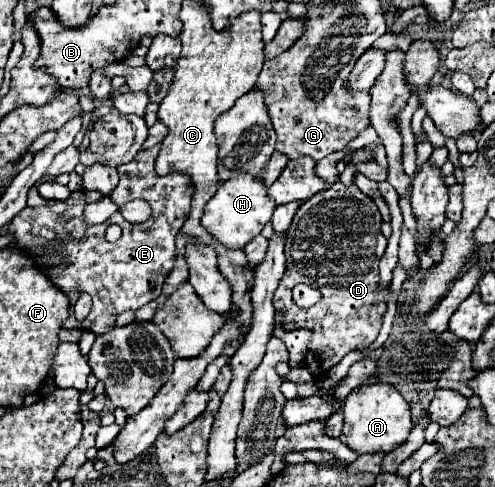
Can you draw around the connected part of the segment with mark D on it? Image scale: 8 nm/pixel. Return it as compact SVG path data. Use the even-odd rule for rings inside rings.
M332 184L326 192L314 194L308 202L300 206L296 212L292 226L286 236L286 272L274 294L274 306L284 314L284 330L308 328L312 330L312 338L308 344L308 352L334 352L334 356L306 356L304 366L310 370L314 378L324 378L332 366L336 366L348 352L368 348L382 326L382 316L386 312L390 292L380 288L378 278L378 262L386 250L386 238L380 232L382 218L372 198L362 194L356 184L346 188L344 184ZM296 284L308 284L322 292L322 300L312 308L298 308L292 302L292 288Z

